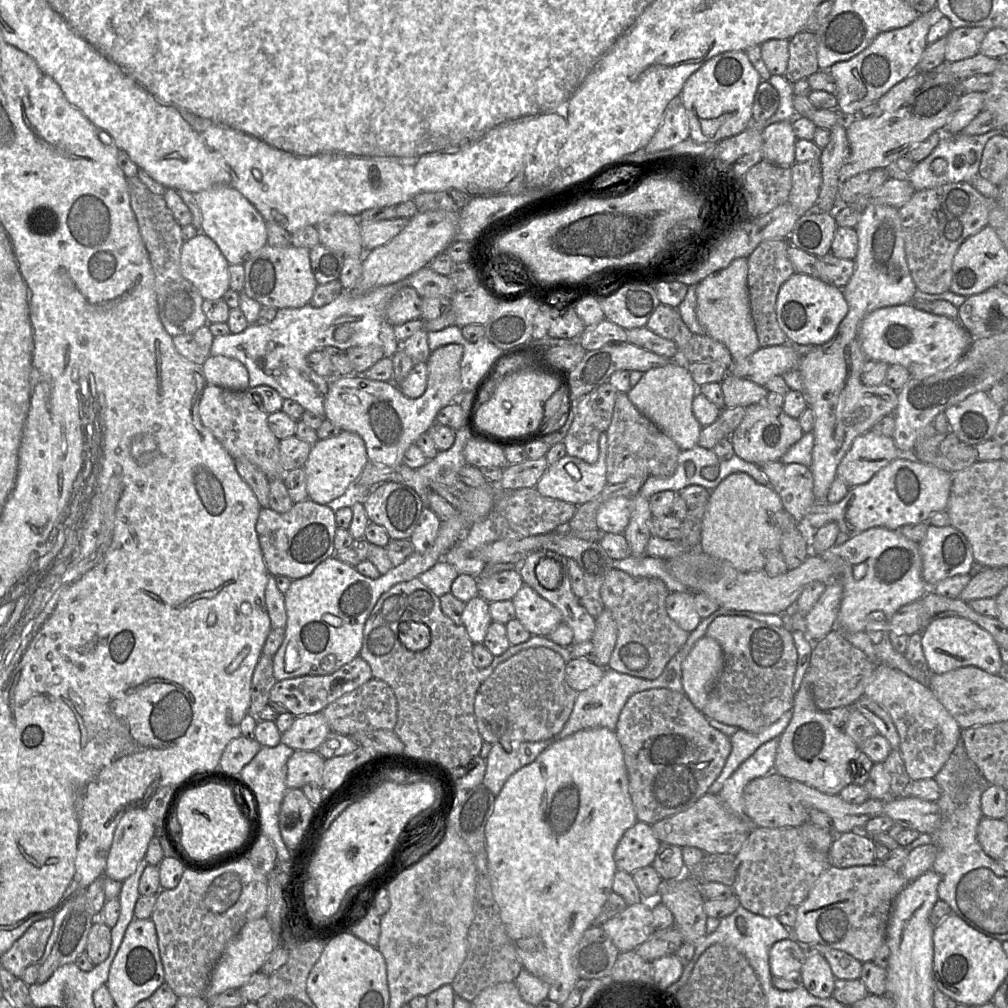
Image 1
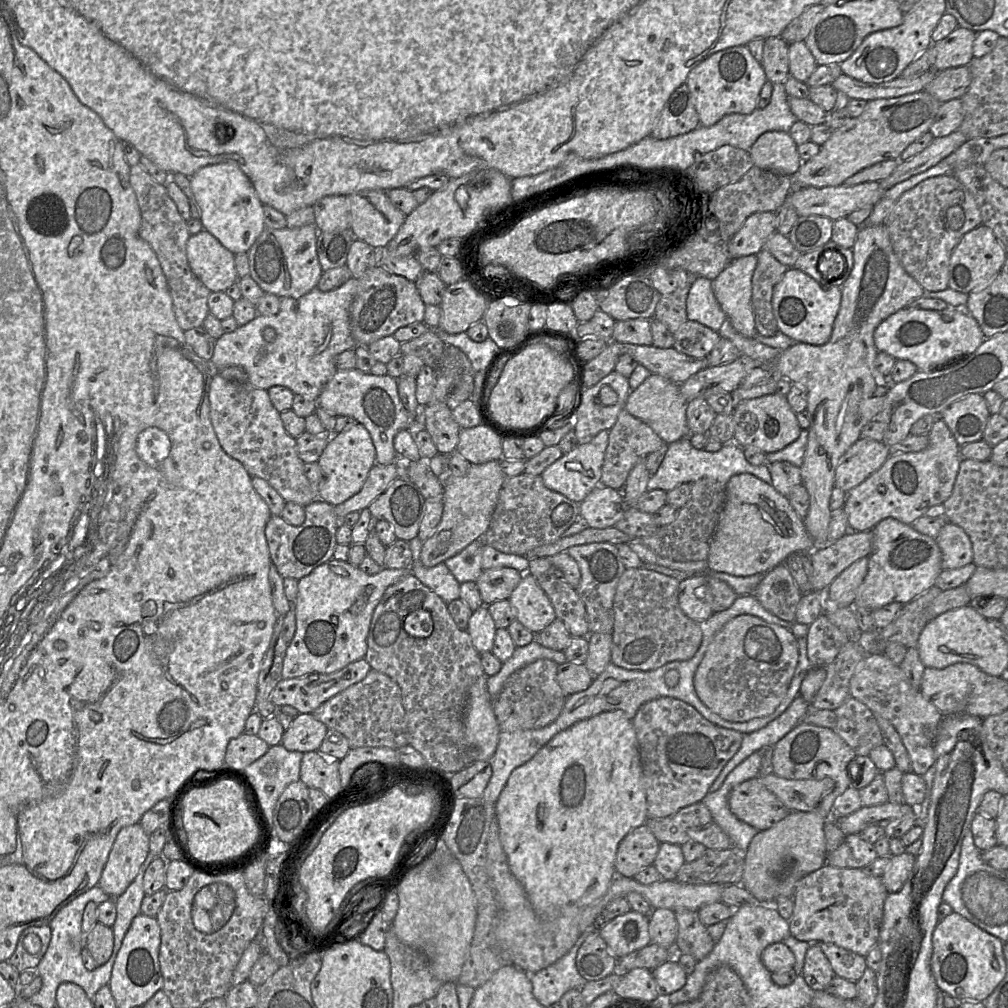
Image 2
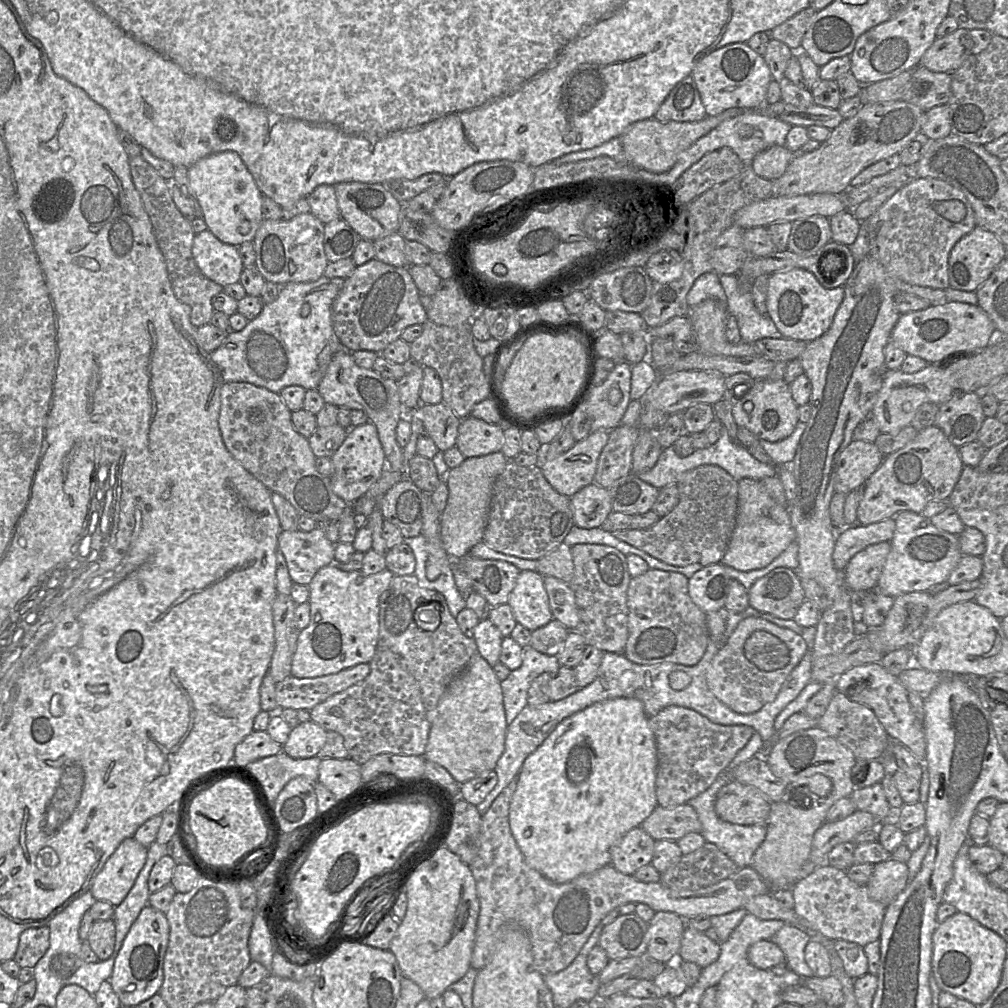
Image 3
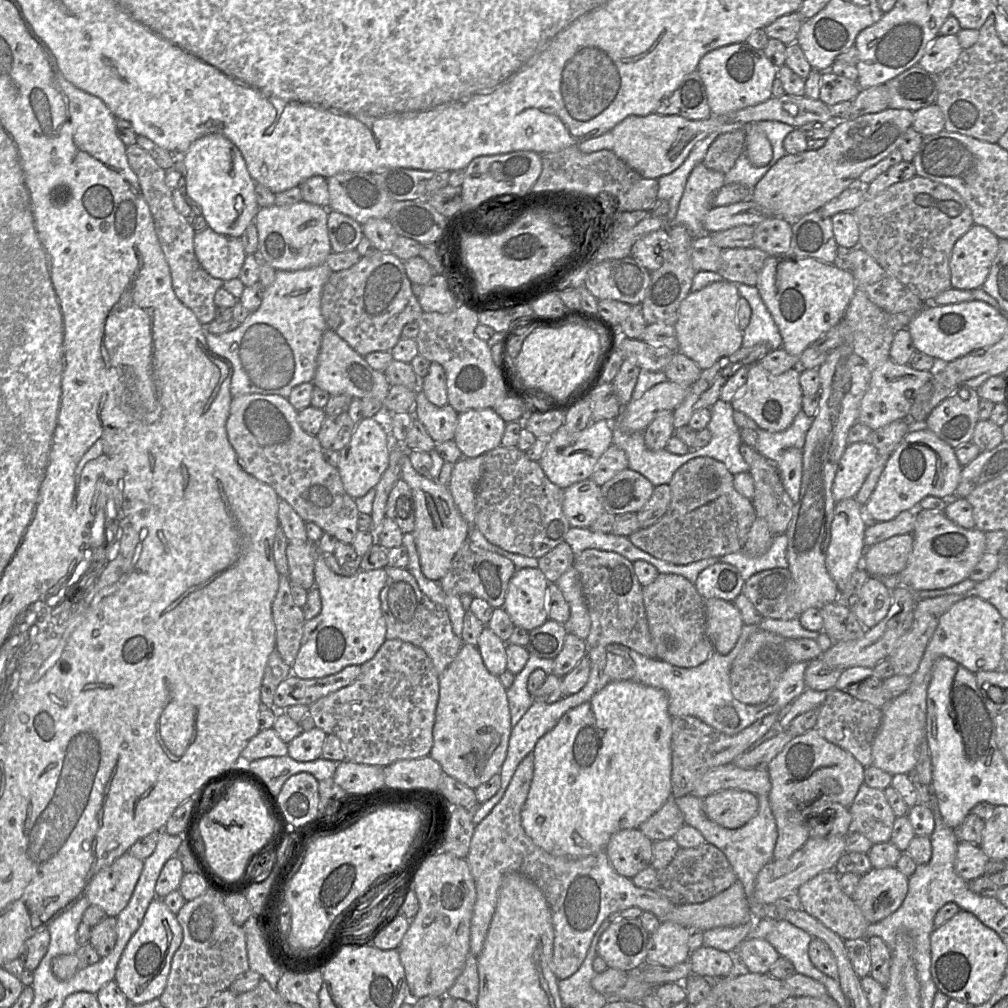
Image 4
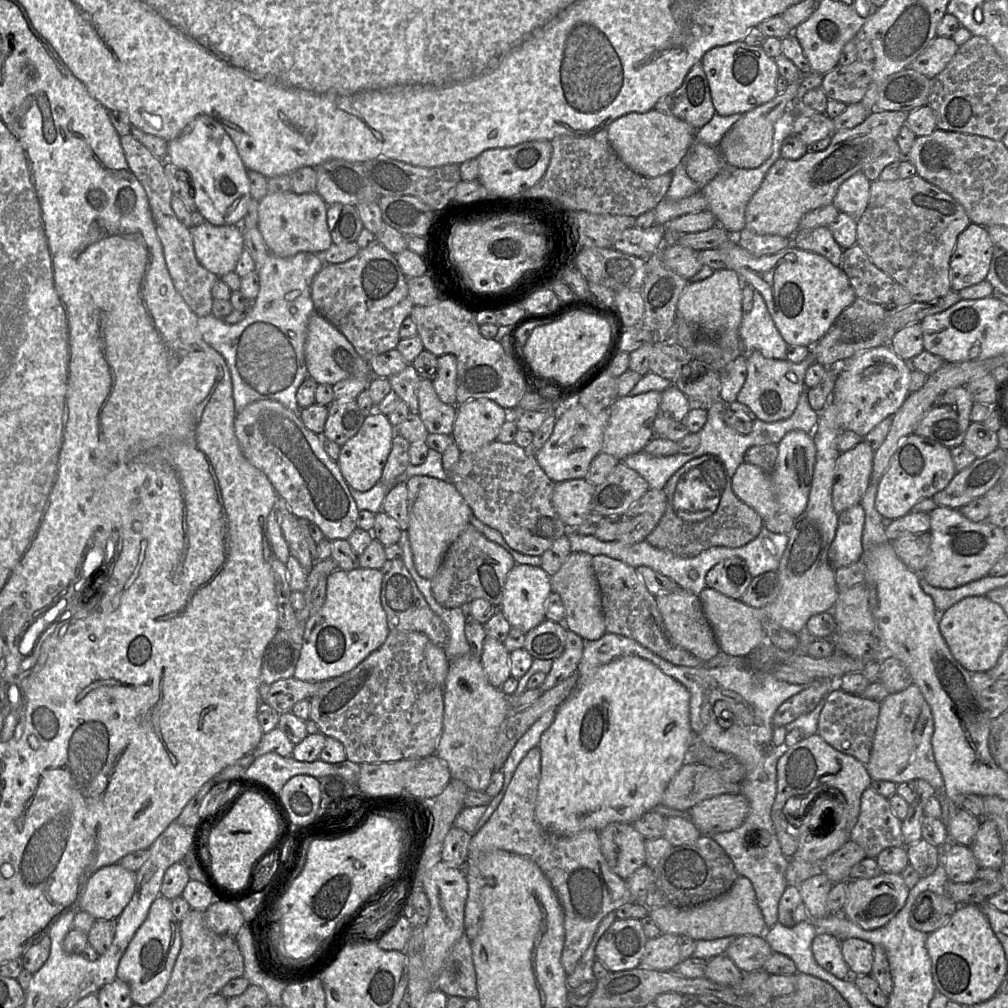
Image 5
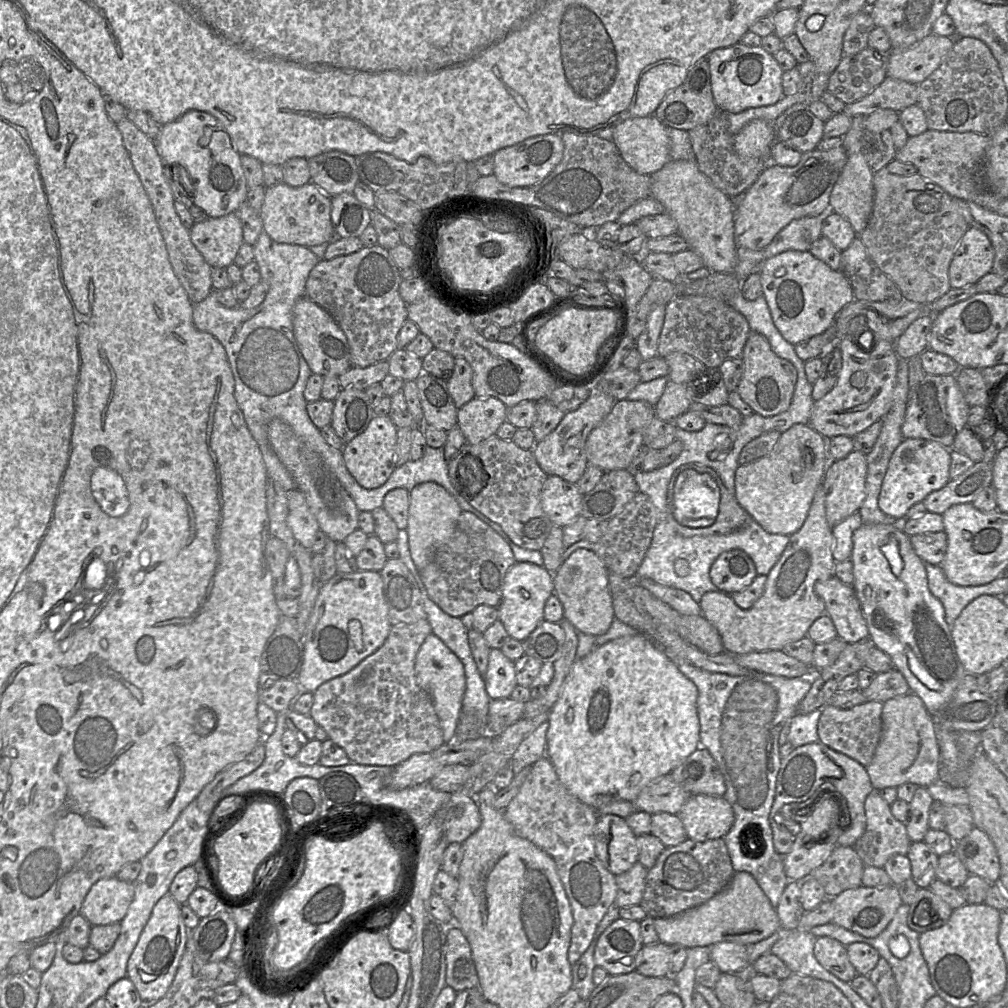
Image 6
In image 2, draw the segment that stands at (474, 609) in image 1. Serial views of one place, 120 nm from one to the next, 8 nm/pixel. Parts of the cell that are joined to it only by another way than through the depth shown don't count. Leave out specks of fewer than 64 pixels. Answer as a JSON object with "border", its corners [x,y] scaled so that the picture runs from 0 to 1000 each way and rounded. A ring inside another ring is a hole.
{"border":[[[478,599],[469,606],[465,613],[463,626],[469,641],[475,648],[487,647],[490,639],[491,618],[484,604],[485,599]]]}

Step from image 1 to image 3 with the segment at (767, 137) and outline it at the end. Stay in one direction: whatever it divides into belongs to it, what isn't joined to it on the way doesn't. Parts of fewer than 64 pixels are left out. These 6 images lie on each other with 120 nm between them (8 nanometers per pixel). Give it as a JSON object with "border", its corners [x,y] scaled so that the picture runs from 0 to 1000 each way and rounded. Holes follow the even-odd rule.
{"border":[[[768,144],[752,152],[744,166],[752,175],[769,179],[779,172],[788,154],[780,145]]]}

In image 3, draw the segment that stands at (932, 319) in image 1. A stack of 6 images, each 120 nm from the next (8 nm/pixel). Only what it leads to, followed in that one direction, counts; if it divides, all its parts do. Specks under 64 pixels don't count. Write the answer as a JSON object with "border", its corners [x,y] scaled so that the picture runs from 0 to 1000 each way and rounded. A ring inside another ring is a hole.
{"border":[[[939,300],[895,312],[886,325],[883,337],[898,350],[916,355],[921,360],[936,359],[945,349],[965,349],[978,345],[990,329],[979,311],[970,303]]]}

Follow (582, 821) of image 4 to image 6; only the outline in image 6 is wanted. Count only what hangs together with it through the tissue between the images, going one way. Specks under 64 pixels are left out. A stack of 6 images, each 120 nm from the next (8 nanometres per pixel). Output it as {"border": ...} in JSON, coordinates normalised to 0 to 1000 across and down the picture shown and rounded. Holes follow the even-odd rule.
{"border":[[[632,629],[607,635],[581,652],[569,657],[559,679],[556,691],[545,707],[545,722],[542,727],[542,751],[548,757],[556,776],[563,786],[588,803],[594,803],[609,795],[629,796],[642,779],[659,769],[665,768],[670,761],[694,740],[691,691],[690,680],[676,668],[672,661],[640,630]]]}

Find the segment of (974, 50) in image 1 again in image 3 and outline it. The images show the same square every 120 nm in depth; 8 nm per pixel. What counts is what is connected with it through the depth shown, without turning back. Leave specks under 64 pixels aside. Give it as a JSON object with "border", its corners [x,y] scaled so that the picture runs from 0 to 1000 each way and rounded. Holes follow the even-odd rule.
{"border":[[[950,28],[945,33],[929,38],[917,53],[913,64],[926,71],[944,72],[964,54],[953,44],[953,37],[961,35],[961,30]]]}

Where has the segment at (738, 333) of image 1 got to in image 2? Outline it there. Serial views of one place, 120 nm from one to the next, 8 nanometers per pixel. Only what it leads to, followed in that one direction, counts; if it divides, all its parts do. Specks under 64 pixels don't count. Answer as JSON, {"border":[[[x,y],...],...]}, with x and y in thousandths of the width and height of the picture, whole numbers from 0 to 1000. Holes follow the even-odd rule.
{"border":[[[750,253],[726,257],[706,278],[708,293],[723,320],[732,330],[742,335],[751,332],[745,302],[746,274],[750,263]]]}

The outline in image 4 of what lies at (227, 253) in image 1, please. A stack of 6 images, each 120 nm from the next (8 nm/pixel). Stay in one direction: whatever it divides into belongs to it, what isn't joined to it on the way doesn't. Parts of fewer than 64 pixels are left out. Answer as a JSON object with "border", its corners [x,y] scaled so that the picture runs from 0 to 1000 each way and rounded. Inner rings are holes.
{"border":[[[205,133],[190,141],[182,154],[177,154],[185,167],[185,189],[199,205],[200,214],[212,230],[238,236],[252,220],[257,208],[254,182],[249,177],[238,149],[219,133]]]}

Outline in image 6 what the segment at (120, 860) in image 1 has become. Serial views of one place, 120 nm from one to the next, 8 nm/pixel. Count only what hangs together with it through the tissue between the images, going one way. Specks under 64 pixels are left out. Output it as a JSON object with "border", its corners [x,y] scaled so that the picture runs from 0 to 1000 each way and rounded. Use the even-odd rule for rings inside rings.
{"border":[[[115,869],[94,875],[80,898],[79,907],[91,919],[119,916],[133,891],[133,878]]]}

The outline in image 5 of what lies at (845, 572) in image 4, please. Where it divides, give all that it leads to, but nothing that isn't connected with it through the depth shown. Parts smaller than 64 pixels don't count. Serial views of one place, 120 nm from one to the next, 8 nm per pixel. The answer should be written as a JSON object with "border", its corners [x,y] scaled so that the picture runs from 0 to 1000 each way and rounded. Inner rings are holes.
{"border":[[[854,500],[831,510],[828,534],[821,545],[821,556],[827,565],[853,556],[857,519],[858,508]]]}

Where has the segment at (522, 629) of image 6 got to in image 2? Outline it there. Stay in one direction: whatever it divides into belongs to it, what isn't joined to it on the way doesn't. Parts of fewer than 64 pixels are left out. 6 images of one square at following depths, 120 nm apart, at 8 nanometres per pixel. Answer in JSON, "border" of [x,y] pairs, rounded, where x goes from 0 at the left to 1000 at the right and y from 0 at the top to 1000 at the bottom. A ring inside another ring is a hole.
{"border":[[[525,568],[519,569],[504,595],[512,615],[530,629],[537,627],[553,613],[544,591]]]}

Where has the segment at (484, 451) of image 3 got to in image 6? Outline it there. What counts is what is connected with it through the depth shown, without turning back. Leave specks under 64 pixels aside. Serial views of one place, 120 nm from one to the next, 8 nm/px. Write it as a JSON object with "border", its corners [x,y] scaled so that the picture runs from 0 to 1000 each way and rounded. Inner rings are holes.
{"border":[[[471,394],[453,409],[453,423],[457,426],[462,438],[472,440],[492,431],[496,422],[503,417],[503,403],[491,394]]]}

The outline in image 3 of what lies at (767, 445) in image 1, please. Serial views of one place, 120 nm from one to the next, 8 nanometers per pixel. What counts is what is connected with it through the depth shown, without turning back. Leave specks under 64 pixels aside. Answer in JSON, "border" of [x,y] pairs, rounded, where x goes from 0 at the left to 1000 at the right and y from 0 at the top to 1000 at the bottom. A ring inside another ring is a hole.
{"border":[[[749,377],[742,390],[726,400],[726,413],[732,424],[744,428],[751,436],[771,438],[788,428],[792,416],[792,404],[788,399],[784,383],[777,377]]]}

